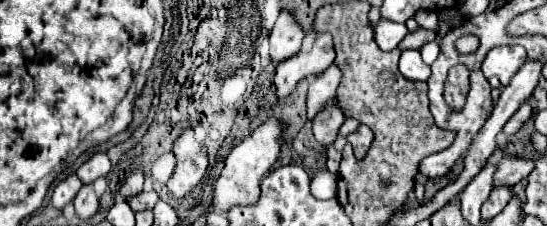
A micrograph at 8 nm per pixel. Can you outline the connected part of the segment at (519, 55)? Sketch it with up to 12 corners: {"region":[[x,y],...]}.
{"region":[[499,46],[481,70],[507,86],[527,60],[521,46]]}

